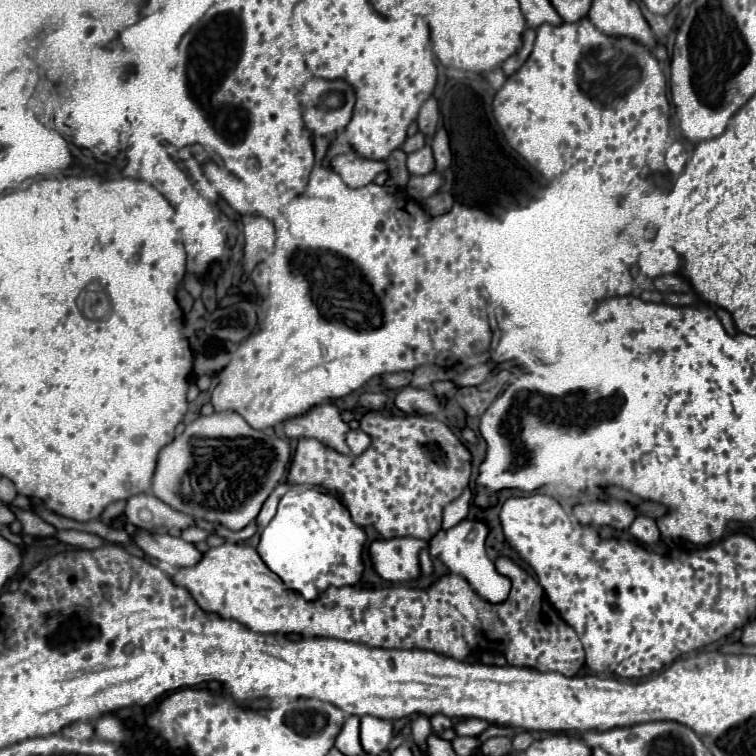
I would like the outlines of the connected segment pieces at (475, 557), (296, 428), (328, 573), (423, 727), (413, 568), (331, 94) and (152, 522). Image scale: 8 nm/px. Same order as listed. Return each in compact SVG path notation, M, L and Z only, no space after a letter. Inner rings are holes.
M461 520L457 526L449 528L449 530L439 530L429 542L427 542L427 550L433 558L439 558L451 572L457 572L461 576L465 576L473 588L477 588L479 596L485 596L485 600L493 600L493 604L497 600L505 600L505 596L509 594L509 580L505 580L503 576L497 576L493 562L487 558L485 554L485 538L489 536L489 526L483 520Z
M331 402L317 404L303 416L285 422L285 434L289 438L315 438L341 454L349 454L345 444L347 432L349 426L341 420L337 406Z
M291 490L281 498L277 516L261 532L257 552L289 588L297 590L305 600L315 600L327 586L357 584L363 572L361 552L365 538L363 528L351 522L347 508L335 496L315 490Z
M417 716L411 724L411 732L413 732L415 742L421 744L421 738L427 736L427 716Z
M379 538L369 544L369 556L373 560L373 570L389 582L407 582L419 576L419 550L425 546L419 538Z
M313 78L303 88L303 120L317 136L333 134L349 124L355 100L355 90L345 80Z
M137 494L127 500L125 516L131 524L135 524L141 530L151 530L151 528L177 528L185 530L195 526L195 520L191 516L185 516L181 512L173 512L167 504L161 504L151 494Z

